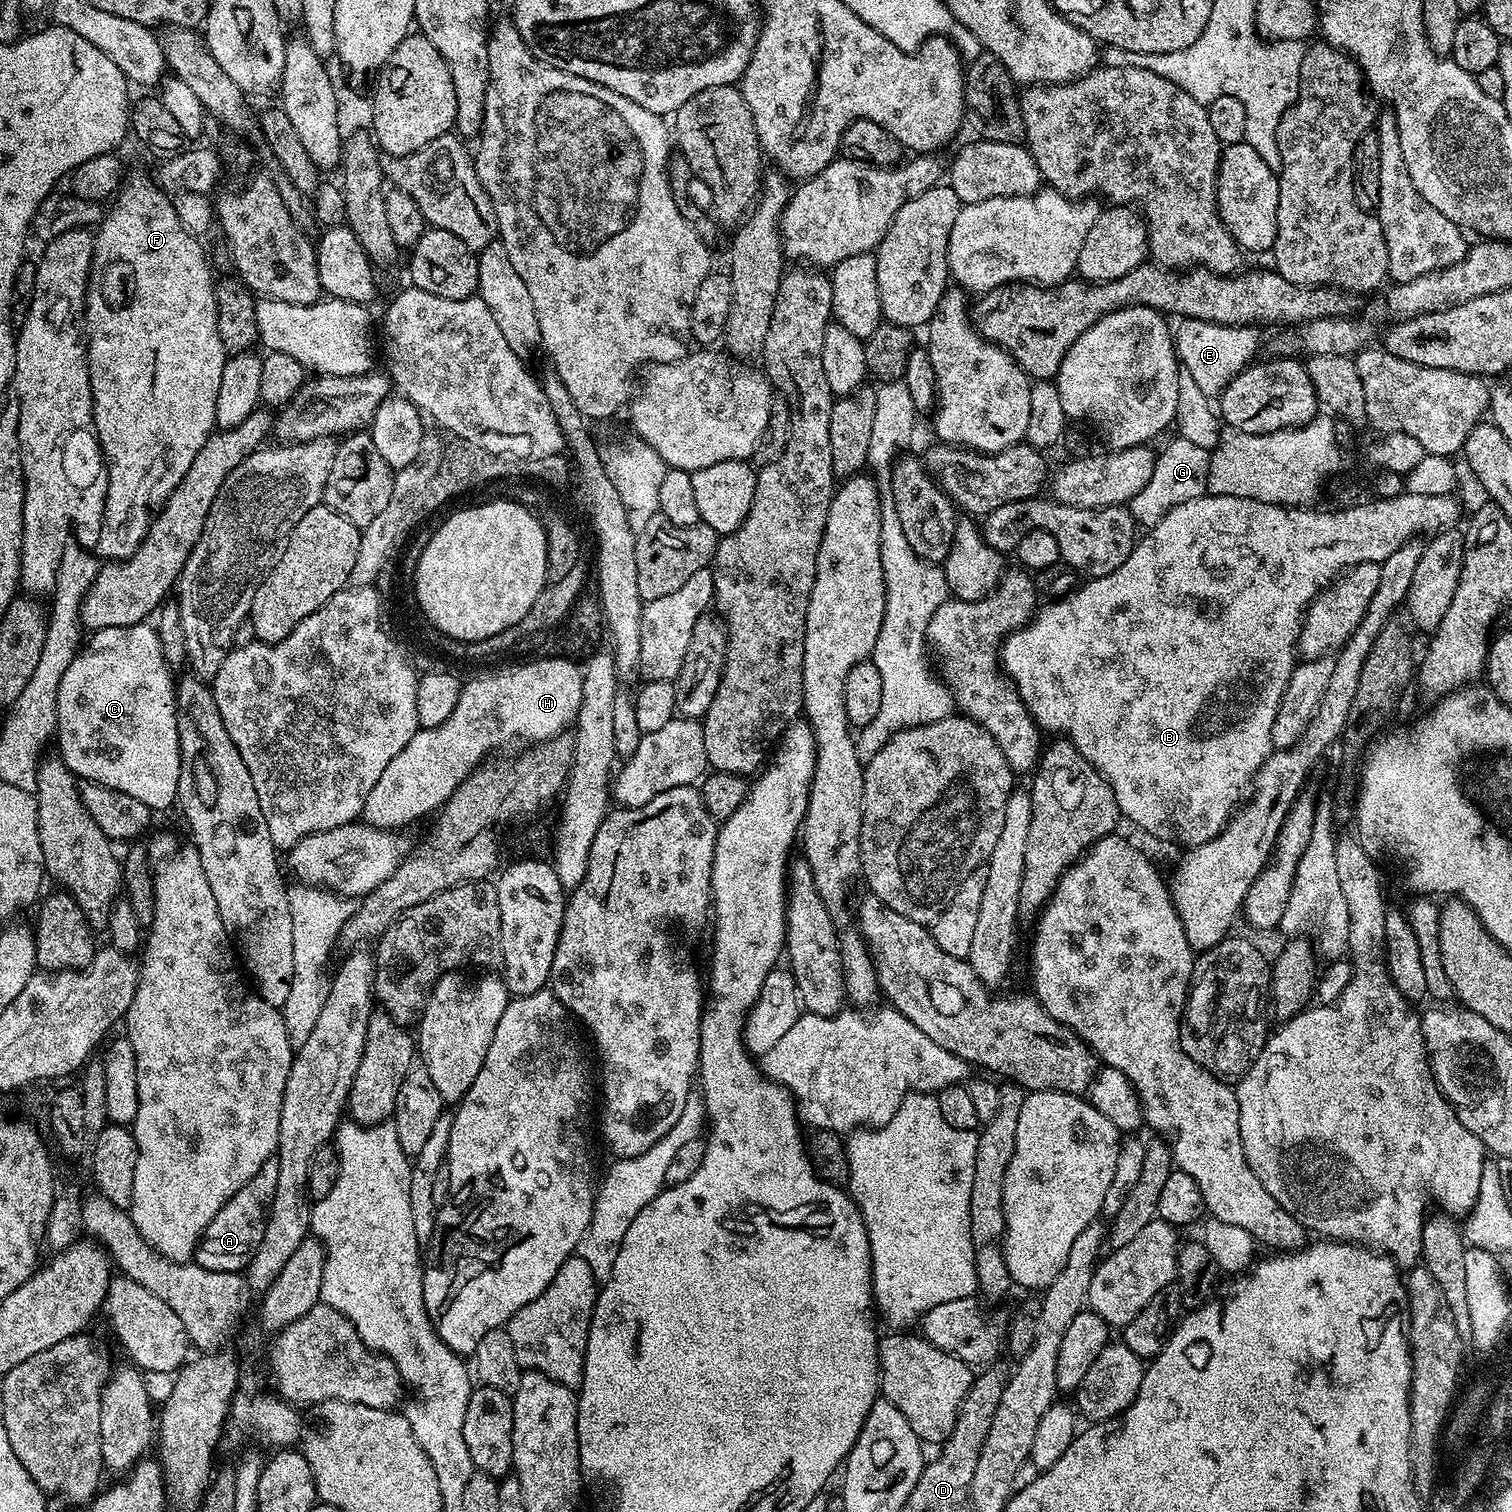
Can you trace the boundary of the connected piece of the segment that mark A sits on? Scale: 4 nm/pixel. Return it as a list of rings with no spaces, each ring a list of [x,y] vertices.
[[[275,1158],[262,1162],[258,1174],[224,1203],[222,1210],[206,1226],[204,1237],[196,1247],[195,1263],[215,1272],[243,1273],[254,1258],[262,1238],[266,1234],[268,1211],[274,1202],[274,1190],[278,1190],[278,1162]]]

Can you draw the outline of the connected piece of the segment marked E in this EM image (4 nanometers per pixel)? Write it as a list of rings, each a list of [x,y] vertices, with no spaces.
[[[1181,319],[1175,327],[1173,340],[1181,367],[1193,377],[1202,394],[1219,397],[1232,376],[1253,361],[1260,344],[1259,329],[1255,325],[1209,324],[1205,320]]]

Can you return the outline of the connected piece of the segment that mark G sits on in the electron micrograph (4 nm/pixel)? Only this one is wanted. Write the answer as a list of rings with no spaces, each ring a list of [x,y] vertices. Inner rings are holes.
[[[1174,436],[1156,455],[1154,472],[1146,486],[1128,503],[1129,512],[1137,523],[1149,528],[1160,521],[1170,509],[1207,495],[1211,451]]]

